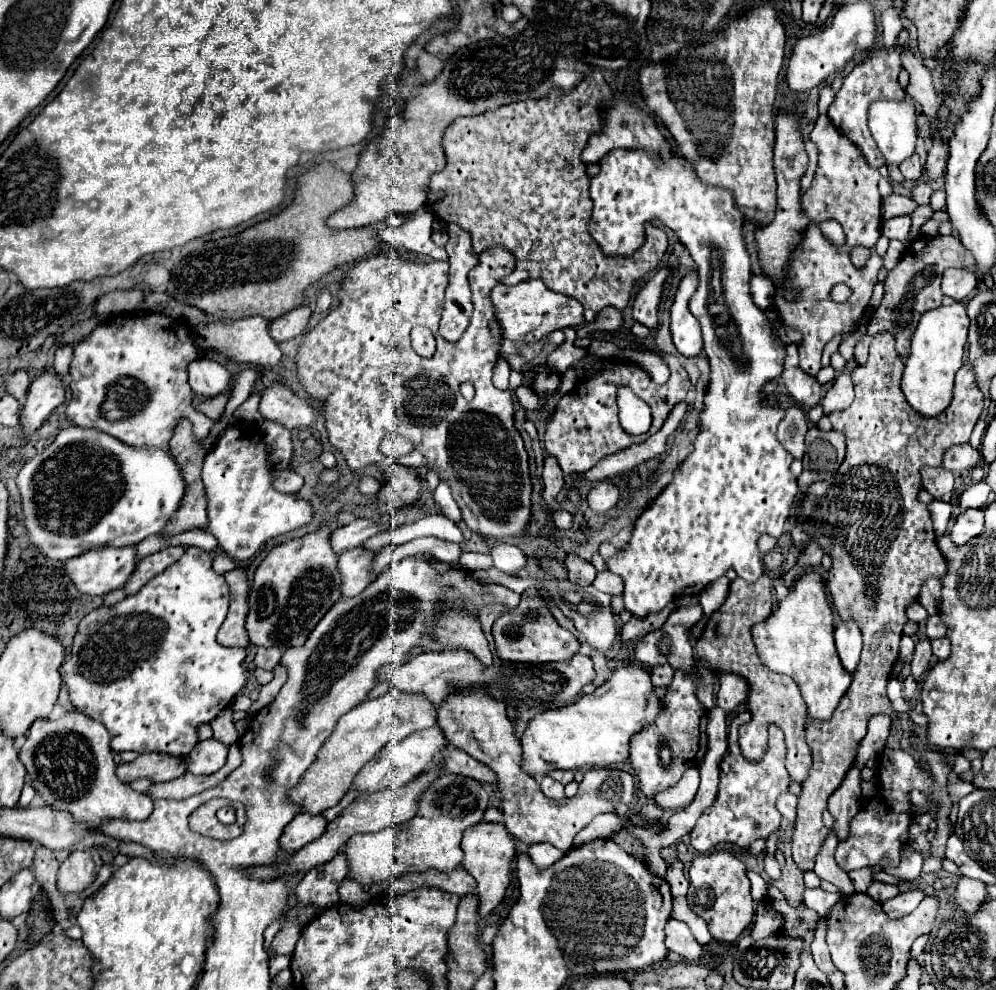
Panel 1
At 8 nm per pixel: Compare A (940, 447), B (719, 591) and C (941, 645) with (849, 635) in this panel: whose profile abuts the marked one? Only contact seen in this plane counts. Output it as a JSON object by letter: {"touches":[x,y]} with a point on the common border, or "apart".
{"A":{"touches":[861,638]},"B":"apart","C":"apart"}

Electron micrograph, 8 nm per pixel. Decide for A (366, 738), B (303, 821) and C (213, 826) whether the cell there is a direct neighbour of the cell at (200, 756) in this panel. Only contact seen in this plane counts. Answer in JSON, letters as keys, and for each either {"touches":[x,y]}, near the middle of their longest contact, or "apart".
{"A":"apart","B":"apart","C":"apart"}

